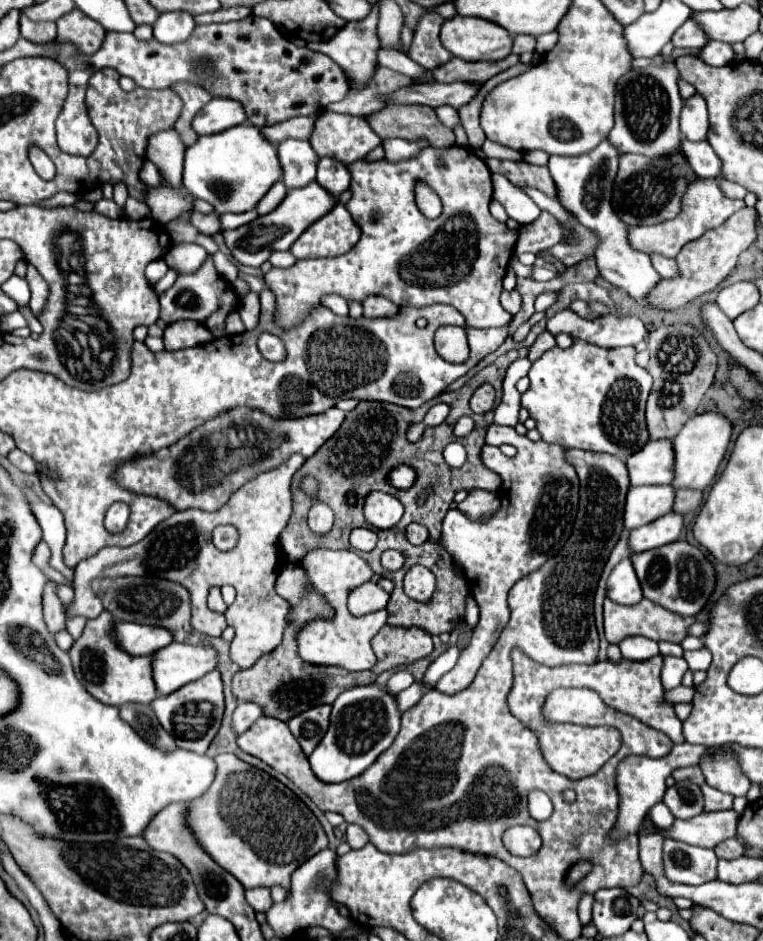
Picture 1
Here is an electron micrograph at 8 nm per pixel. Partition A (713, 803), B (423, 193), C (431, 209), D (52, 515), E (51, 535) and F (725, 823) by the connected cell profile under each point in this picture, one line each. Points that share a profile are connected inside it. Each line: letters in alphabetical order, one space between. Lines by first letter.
A
B C
D E
F

